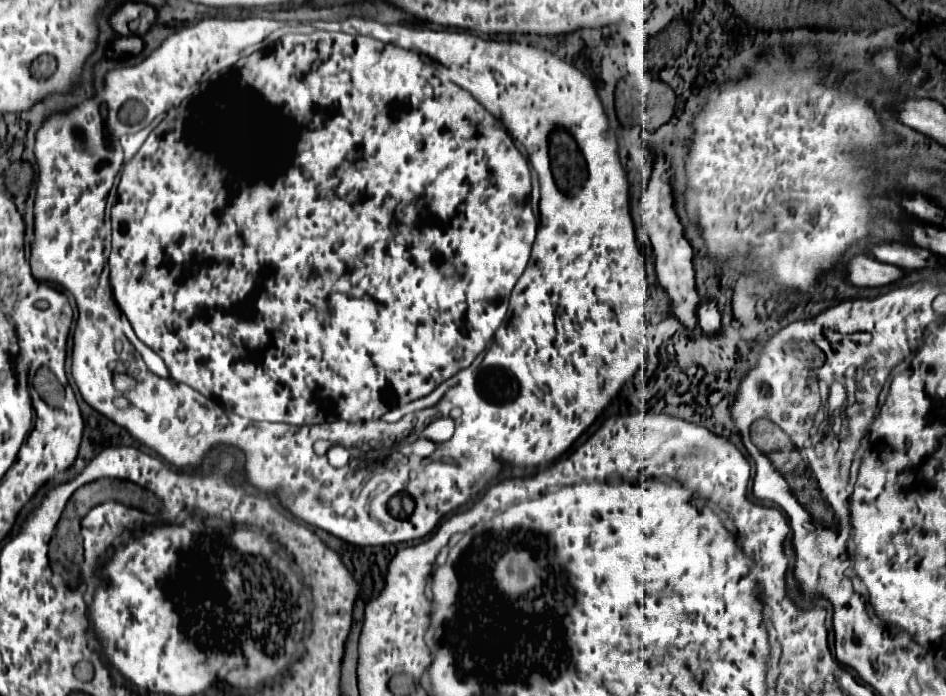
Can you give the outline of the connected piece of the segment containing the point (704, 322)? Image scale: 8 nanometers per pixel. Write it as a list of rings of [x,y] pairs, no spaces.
[[[705,300],[705,302],[699,304],[699,308],[697,308],[697,324],[701,326],[703,332],[709,332],[709,334],[717,332],[719,330],[719,320],[721,320],[721,316],[717,312],[715,300]]]

